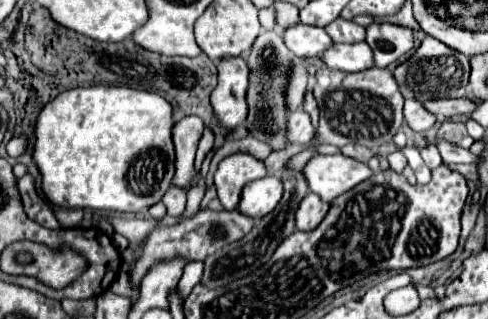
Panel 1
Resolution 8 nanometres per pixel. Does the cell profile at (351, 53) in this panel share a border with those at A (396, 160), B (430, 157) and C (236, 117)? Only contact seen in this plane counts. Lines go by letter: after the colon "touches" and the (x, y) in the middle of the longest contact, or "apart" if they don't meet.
A: apart
B: apart
C: apart

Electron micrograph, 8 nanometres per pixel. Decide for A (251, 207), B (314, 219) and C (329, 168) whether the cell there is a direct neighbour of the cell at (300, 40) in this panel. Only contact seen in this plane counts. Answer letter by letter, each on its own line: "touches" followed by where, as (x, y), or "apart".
A: apart
B: apart
C: apart

